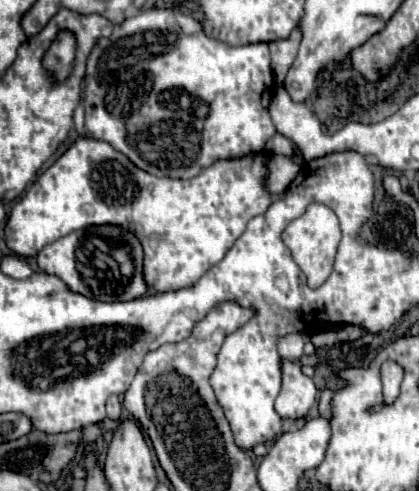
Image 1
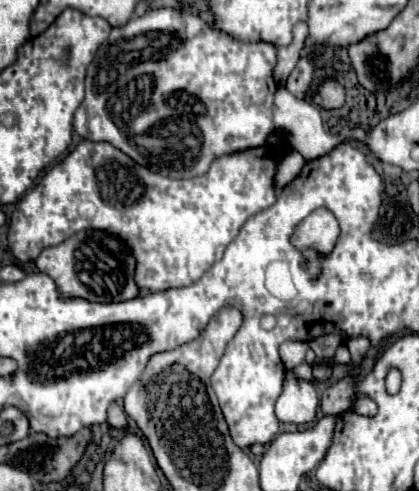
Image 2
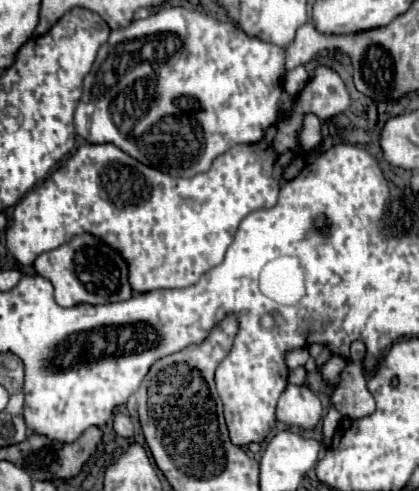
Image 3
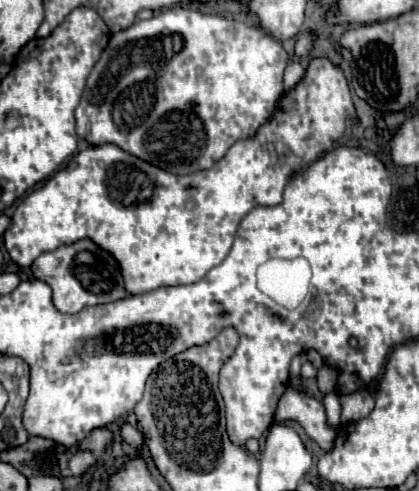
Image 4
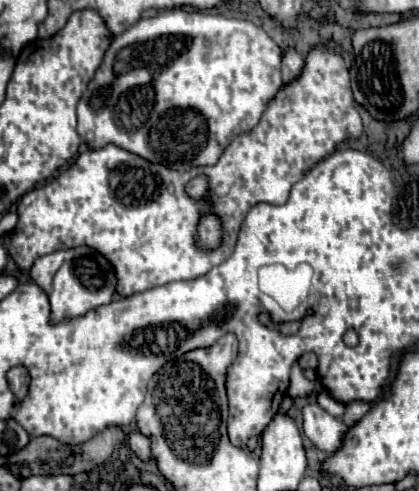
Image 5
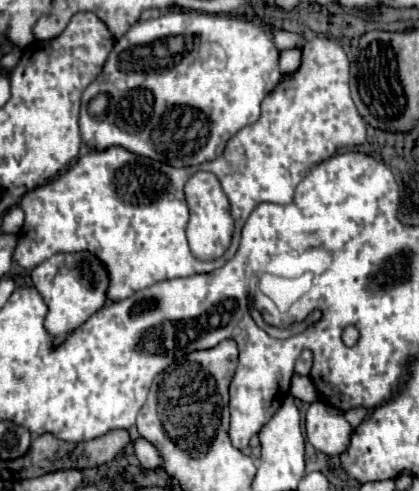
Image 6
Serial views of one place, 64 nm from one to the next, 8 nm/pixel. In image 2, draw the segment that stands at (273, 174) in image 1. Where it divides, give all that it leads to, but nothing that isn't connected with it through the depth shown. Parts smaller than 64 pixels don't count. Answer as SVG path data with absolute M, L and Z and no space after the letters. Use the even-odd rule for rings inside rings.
M291 150L286 153L280 160L280 168L276 168L276 188L280 190L286 184L290 184L305 164L306 161L299 152Z

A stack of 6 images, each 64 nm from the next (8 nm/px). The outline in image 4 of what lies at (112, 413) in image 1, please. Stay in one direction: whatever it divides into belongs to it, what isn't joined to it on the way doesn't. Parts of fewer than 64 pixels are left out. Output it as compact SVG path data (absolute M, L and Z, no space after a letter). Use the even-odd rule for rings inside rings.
M122 422L122 424L120 424L120 436L122 436L124 442L132 444L132 448L136 448L138 452L142 450L142 446L144 446L144 438L142 438L142 434L140 434L132 424Z

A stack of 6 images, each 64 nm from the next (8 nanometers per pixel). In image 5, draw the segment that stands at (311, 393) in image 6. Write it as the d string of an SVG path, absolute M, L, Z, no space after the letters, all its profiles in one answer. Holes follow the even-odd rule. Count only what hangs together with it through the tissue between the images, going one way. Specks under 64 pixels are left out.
M294 362L292 374L290 374L290 390L288 390L288 394L290 394L292 398L298 398L298 396L308 396L310 392L314 392L314 382L306 380L306 378L302 376L300 364Z

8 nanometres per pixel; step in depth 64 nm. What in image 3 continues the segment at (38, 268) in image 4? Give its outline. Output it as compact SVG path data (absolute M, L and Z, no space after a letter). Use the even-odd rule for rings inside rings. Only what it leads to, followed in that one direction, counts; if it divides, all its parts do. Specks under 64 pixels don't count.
M92 234L74 236L70 242L42 252L34 268L40 276L48 278L56 290L56 302L64 308L76 304L108 304L108 302L122 302L132 296L132 288L128 282L128 264L120 256L118 250L102 242Z

